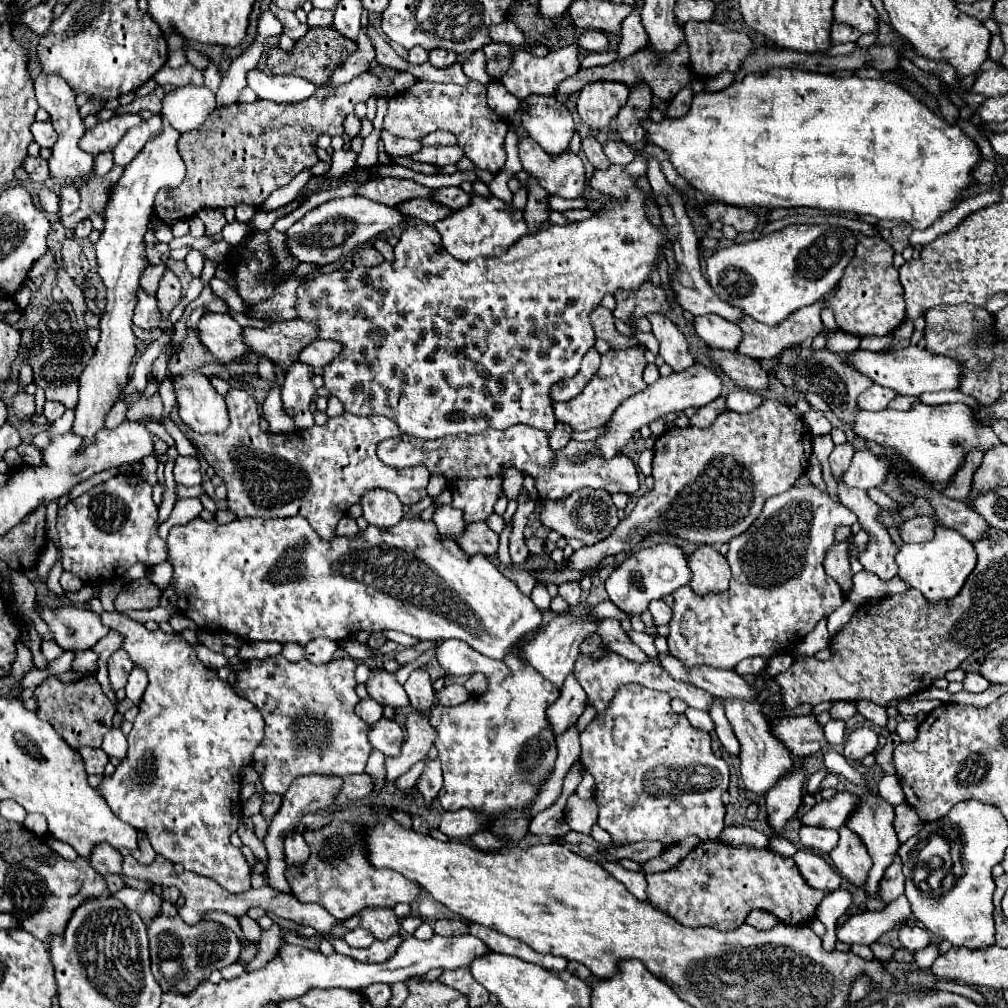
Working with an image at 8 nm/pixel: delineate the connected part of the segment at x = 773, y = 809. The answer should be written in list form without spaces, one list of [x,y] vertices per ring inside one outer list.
[[[793,768],[791,774],[783,776],[771,790],[767,790],[765,800],[767,800],[767,814],[769,814],[769,824],[781,832],[785,822],[797,812],[801,806],[801,794],[803,794],[803,784],[805,784],[805,770]]]

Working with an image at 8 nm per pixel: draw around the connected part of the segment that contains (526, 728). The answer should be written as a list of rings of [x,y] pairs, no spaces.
[[[445,640],[443,644],[439,644],[439,650],[435,650],[435,654],[447,674],[470,675],[472,672],[483,672],[489,680],[485,694],[473,696],[469,702],[459,706],[437,706],[431,710],[429,718],[437,730],[435,746],[439,748],[439,760],[445,778],[445,784],[439,792],[439,802],[449,812],[471,808],[493,816],[493,832],[509,836],[513,842],[517,842],[529,830],[529,820],[523,816],[523,808],[535,798],[539,786],[555,766],[557,746],[545,710],[559,698],[559,688],[551,686],[551,682],[547,682],[535,668],[513,654],[505,656],[503,660],[493,660],[471,650],[465,642],[459,640]]]

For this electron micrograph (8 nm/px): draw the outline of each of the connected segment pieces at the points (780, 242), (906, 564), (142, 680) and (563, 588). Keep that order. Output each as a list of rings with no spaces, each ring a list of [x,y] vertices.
[[[791,224],[759,240],[749,240],[743,244],[733,244],[717,250],[713,256],[707,258],[707,278],[713,292],[721,300],[743,310],[745,316],[751,316],[763,324],[773,326],[783,322],[795,310],[817,302],[825,292],[829,292],[839,282],[843,270],[853,258],[855,242],[857,240],[853,232],[845,228],[833,228],[829,224]]]
[[[937,524],[933,540],[923,542],[923,544],[901,546],[895,560],[899,566],[897,576],[907,586],[919,590],[927,598],[927,602],[937,604],[939,600],[951,600],[951,598],[955,598],[955,594],[959,594],[959,590],[963,588],[963,582],[975,568],[977,554],[973,550],[973,544],[967,538],[963,538],[957,530]]]
[[[133,666],[131,674],[129,674],[129,682],[125,686],[127,698],[137,704],[143,698],[145,688],[147,688],[147,672],[141,666]]]
[[[569,582],[569,584],[561,584],[559,586],[559,596],[569,604],[569,606],[575,606],[579,602],[579,596],[581,596],[581,588],[579,588],[579,582]]]

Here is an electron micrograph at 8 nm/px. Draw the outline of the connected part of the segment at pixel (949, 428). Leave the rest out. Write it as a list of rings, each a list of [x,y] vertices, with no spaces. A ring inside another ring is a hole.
[[[919,402],[907,412],[897,412],[891,408],[885,408],[881,412],[859,410],[851,424],[851,430],[865,440],[873,440],[881,446],[895,448],[895,452],[903,460],[911,462],[911,466],[919,470],[919,474],[931,484],[947,484],[949,480],[953,480],[965,452],[973,448],[985,452],[991,446],[999,444],[995,432],[989,426],[981,426],[975,420],[973,410],[965,404],[927,406]]]

